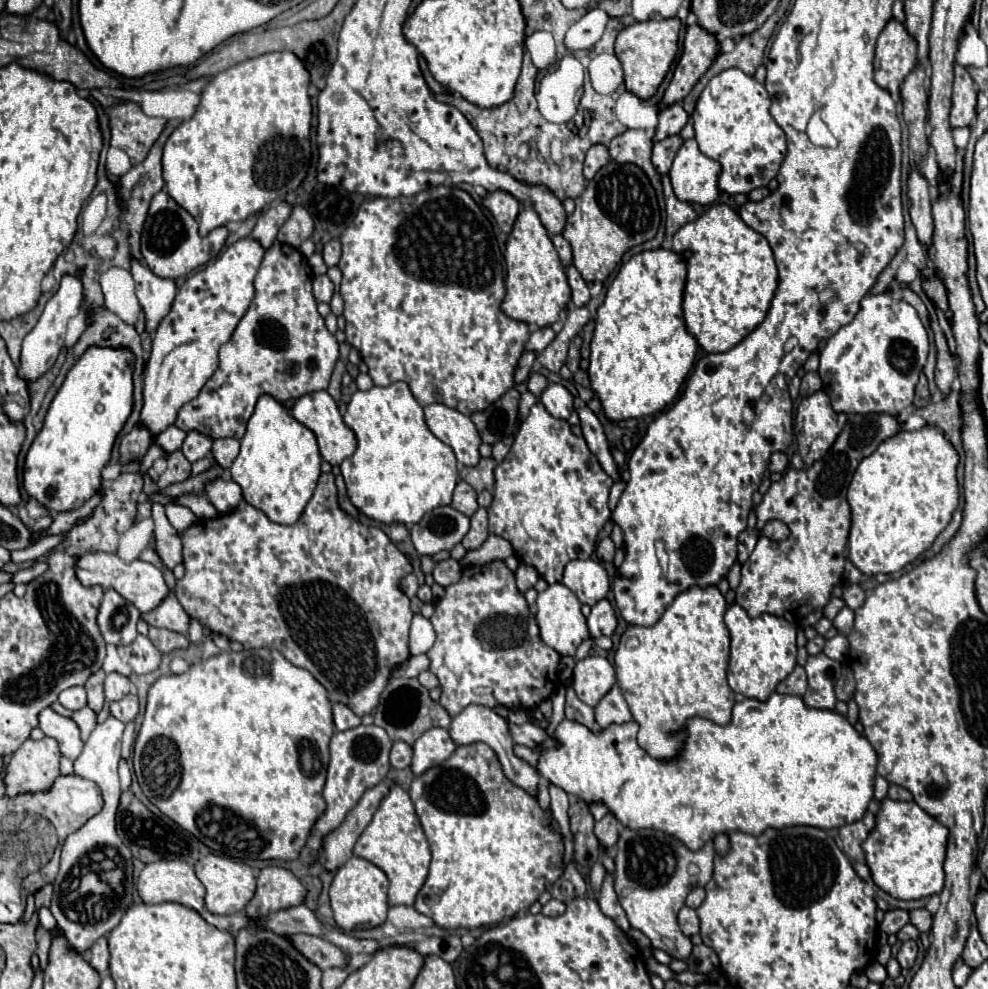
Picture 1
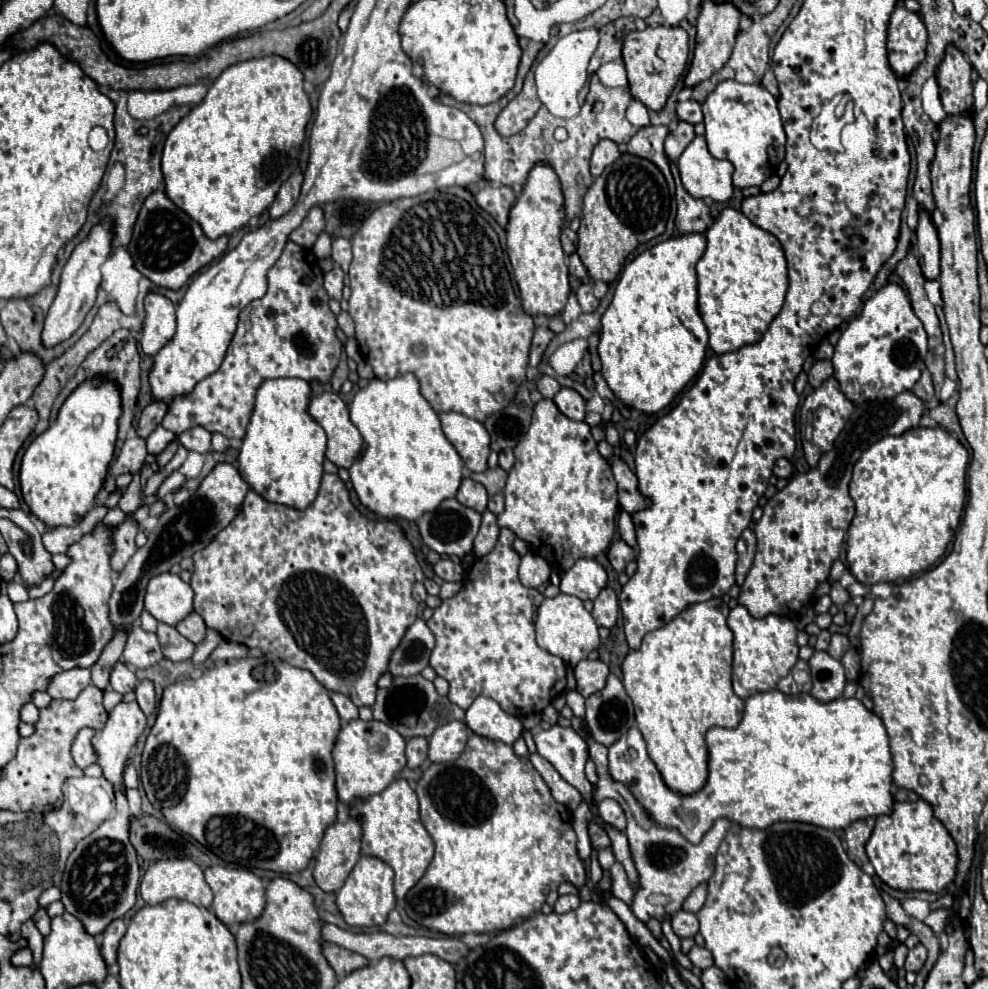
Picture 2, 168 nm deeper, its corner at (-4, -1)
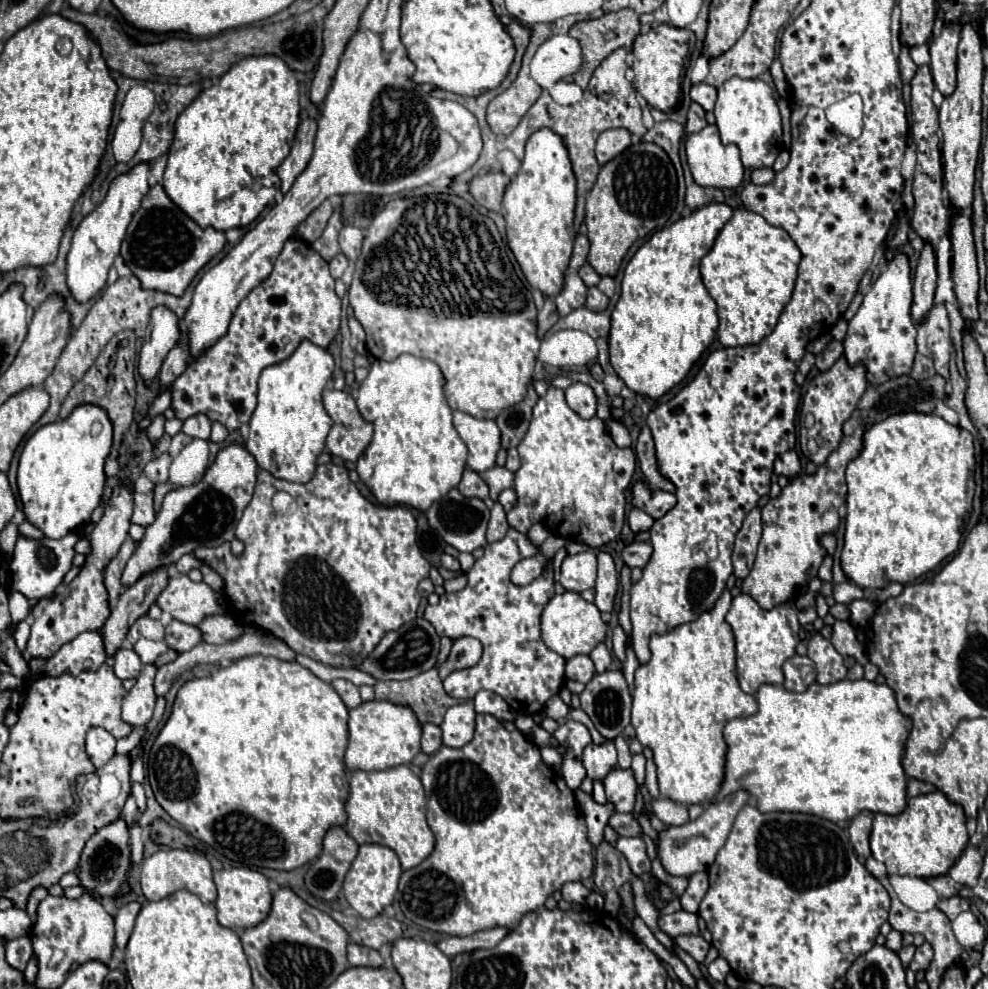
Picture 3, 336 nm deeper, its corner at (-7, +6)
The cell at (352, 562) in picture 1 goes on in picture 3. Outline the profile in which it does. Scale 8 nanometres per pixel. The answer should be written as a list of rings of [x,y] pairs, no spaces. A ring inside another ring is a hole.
[[[326,463],[326,465],[318,465],[314,477],[308,483],[290,483],[284,479],[278,479],[274,475],[270,475],[268,471],[260,471],[258,473],[258,483],[256,483],[256,491],[252,501],[248,503],[238,527],[236,527],[236,539],[240,539],[244,543],[244,551],[242,555],[234,555],[230,549],[230,543],[222,543],[214,549],[210,547],[196,547],[194,553],[198,559],[202,559],[204,563],[208,563],[222,579],[224,579],[224,593],[230,599],[236,617],[244,623],[244,625],[256,625],[266,629],[268,633],[272,633],[274,637],[282,639],[290,649],[294,649],[296,653],[302,653],[314,661],[320,661],[324,665],[334,665],[334,667],[354,667],[358,665],[366,653],[370,653],[374,649],[374,645],[378,645],[378,639],[382,639],[384,633],[388,631],[396,631],[400,629],[404,623],[412,621],[416,617],[418,605],[420,605],[420,593],[418,593],[418,583],[428,577],[430,563],[422,557],[418,545],[416,545],[416,519],[414,515],[408,511],[408,507],[404,505],[394,505],[394,507],[384,507],[384,505],[376,505],[372,501],[368,501],[358,487],[350,481],[346,467],[342,465],[334,465],[334,463]],[[276,491],[286,491],[296,499],[298,509],[292,515],[278,515],[272,505],[270,499]]]

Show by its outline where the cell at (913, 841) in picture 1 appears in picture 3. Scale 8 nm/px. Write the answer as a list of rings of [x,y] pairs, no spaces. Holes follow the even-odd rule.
[[[942,791],[918,795],[908,801],[908,809],[896,817],[876,813],[870,847],[876,861],[886,863],[890,873],[910,877],[936,877],[948,873],[954,861],[968,845],[966,815],[958,803],[952,803]]]

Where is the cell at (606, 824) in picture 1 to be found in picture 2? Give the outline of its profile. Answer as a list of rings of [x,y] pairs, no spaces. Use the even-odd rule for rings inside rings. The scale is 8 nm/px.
[[[601,800],[599,802],[599,814],[601,814],[601,818],[609,824],[609,826],[613,826],[613,828],[617,828],[619,832],[623,832],[625,830],[625,814],[623,814],[623,810],[621,810],[621,806],[615,802],[615,800]]]

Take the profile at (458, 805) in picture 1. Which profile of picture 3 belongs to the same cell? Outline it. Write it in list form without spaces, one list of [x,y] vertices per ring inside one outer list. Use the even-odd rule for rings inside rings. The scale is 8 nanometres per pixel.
[[[492,715],[476,717],[474,739],[458,749],[440,747],[422,767],[428,797],[428,825],[436,837],[434,851],[400,877],[396,901],[408,921],[454,937],[468,937],[492,927],[514,927],[526,913],[536,911],[568,881],[592,875],[594,857],[586,837],[586,821],[560,777],[548,769],[538,747],[518,729],[506,731]]]

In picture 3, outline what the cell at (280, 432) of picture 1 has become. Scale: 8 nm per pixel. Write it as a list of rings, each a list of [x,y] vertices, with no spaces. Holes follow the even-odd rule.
[[[304,339],[288,359],[270,365],[262,371],[258,381],[258,405],[250,419],[250,437],[244,443],[246,449],[256,457],[260,469],[268,469],[272,475],[278,475],[280,479],[294,483],[308,483],[312,479],[316,471],[316,457],[322,453],[326,435],[332,427],[332,419],[328,417],[322,405],[322,391],[332,379],[332,371],[334,371],[332,353],[324,347],[314,345],[308,339]]]

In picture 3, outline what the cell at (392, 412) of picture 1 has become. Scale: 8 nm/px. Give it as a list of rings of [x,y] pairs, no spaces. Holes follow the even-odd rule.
[[[400,355],[394,361],[376,359],[368,377],[362,381],[356,405],[364,419],[374,423],[374,439],[356,461],[356,471],[382,505],[408,505],[412,509],[426,511],[434,501],[446,495],[446,491],[460,483],[468,449],[454,429],[452,409],[444,395],[444,383],[446,379],[434,361],[414,355]]]

